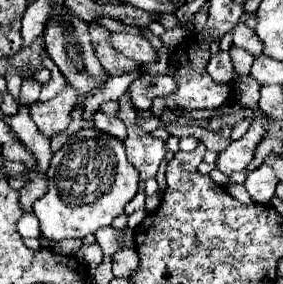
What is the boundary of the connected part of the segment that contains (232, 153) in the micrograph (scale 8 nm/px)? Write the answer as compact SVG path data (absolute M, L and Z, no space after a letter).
M256 120L250 126L250 130L246 132L244 138L240 138L236 142L230 142L230 146L218 154L216 168L226 176L230 176L232 172L244 170L246 164L252 160L254 148L260 142L260 138L264 136L264 132L266 132L266 122L264 120Z

